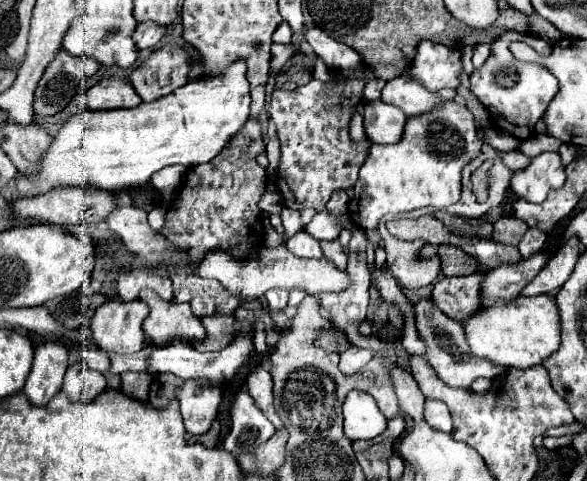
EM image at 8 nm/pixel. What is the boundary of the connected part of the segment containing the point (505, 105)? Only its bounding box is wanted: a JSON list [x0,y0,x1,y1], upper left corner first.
[470,31,558,139]

